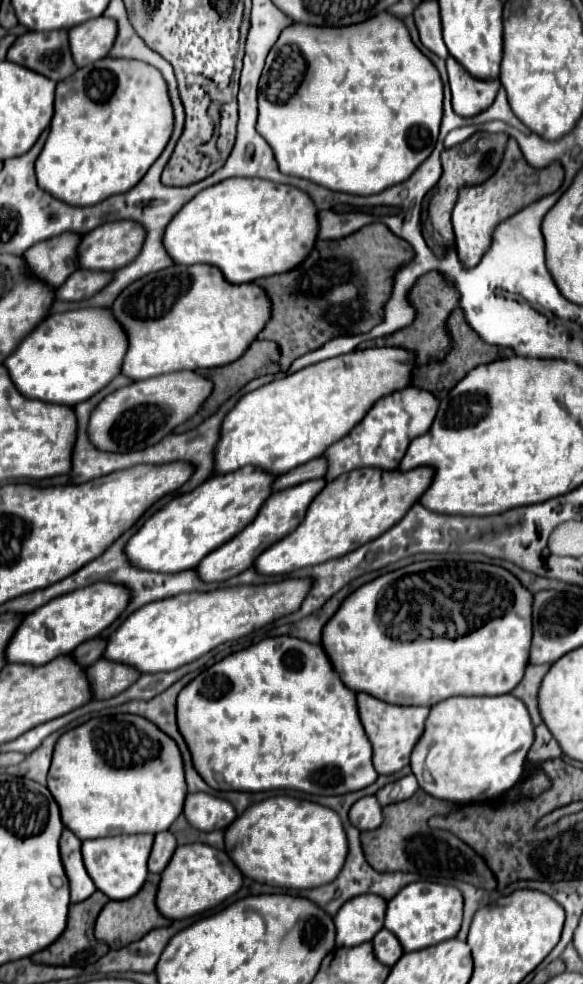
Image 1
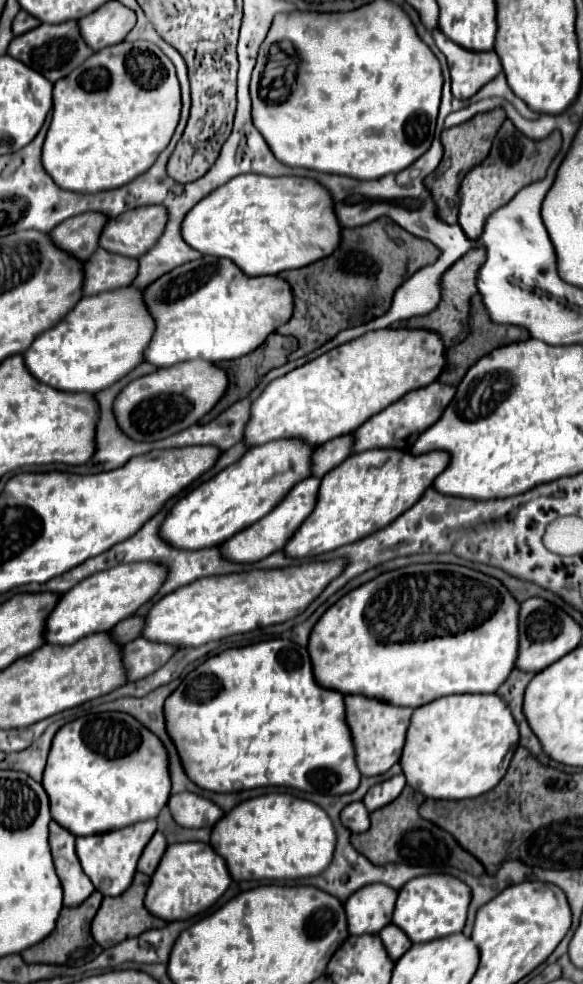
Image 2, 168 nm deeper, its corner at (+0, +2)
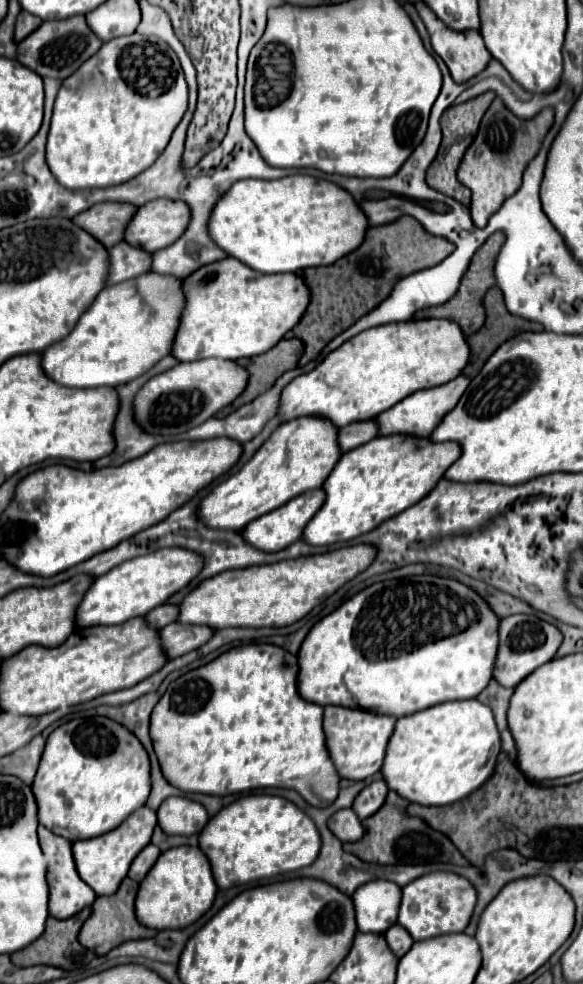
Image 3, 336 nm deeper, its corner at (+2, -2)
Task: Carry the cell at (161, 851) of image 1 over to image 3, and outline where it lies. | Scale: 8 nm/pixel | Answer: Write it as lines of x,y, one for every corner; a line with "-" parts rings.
149,844
149,846
137,856
137,860
133,860
133,864
131,864
131,868
129,868
129,878
141,882
141,880
147,876
147,872
153,868
153,864
157,862
159,854
161,854
161,850
159,850
155,844

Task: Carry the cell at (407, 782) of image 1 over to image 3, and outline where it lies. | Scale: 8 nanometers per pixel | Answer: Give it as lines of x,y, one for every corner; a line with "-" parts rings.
375,780
375,782
371,782
371,784
365,786
365,788
361,790
361,794
355,798
353,810
357,812
357,816
359,816
361,820
373,816
373,814
383,806
383,802
385,802
385,798
387,798
387,792
389,792
389,788
387,788
385,780

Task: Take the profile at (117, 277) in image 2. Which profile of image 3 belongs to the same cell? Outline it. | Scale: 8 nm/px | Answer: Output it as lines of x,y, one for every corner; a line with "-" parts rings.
119,242
113,248
109,248
107,254
109,254
109,272
105,286
113,286
149,272
151,254
141,252
141,248
133,248
127,246
125,242

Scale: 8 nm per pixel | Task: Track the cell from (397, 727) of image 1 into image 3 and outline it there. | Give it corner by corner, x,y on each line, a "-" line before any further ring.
325,706
323,728
327,736
327,748
339,776
347,780
365,780
377,774
383,766
387,744
395,730
395,722
397,718
387,714
373,714
367,710
345,706

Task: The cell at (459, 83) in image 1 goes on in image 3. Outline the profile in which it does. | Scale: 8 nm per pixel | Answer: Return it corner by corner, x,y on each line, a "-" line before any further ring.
425,2
415,8
427,26
433,50
443,58
457,84
471,80
487,68
491,54
479,32
449,32

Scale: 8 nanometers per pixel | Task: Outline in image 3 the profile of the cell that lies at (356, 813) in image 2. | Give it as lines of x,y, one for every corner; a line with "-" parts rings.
347,808
347,810
337,810
329,822
327,822
329,830
341,840
341,842
357,842
363,838
365,830
361,826
361,820
357,818
357,814

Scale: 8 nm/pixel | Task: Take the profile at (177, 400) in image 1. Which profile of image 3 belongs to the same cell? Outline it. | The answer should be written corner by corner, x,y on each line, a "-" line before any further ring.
207,358
197,362
181,362
167,372
153,376
137,392
133,400
133,418
147,434
173,436
179,432
187,432
203,424
217,410
231,404
243,392
247,376
247,370
231,360

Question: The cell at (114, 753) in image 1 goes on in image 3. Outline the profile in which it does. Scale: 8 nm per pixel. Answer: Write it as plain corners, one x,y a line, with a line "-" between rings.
93,716
83,720
71,720
55,728
47,740
41,768
33,782
33,794
37,796
39,822
71,842
103,836
123,824
135,810
147,804
151,794
151,762
143,744
123,724
117,724
105,716

